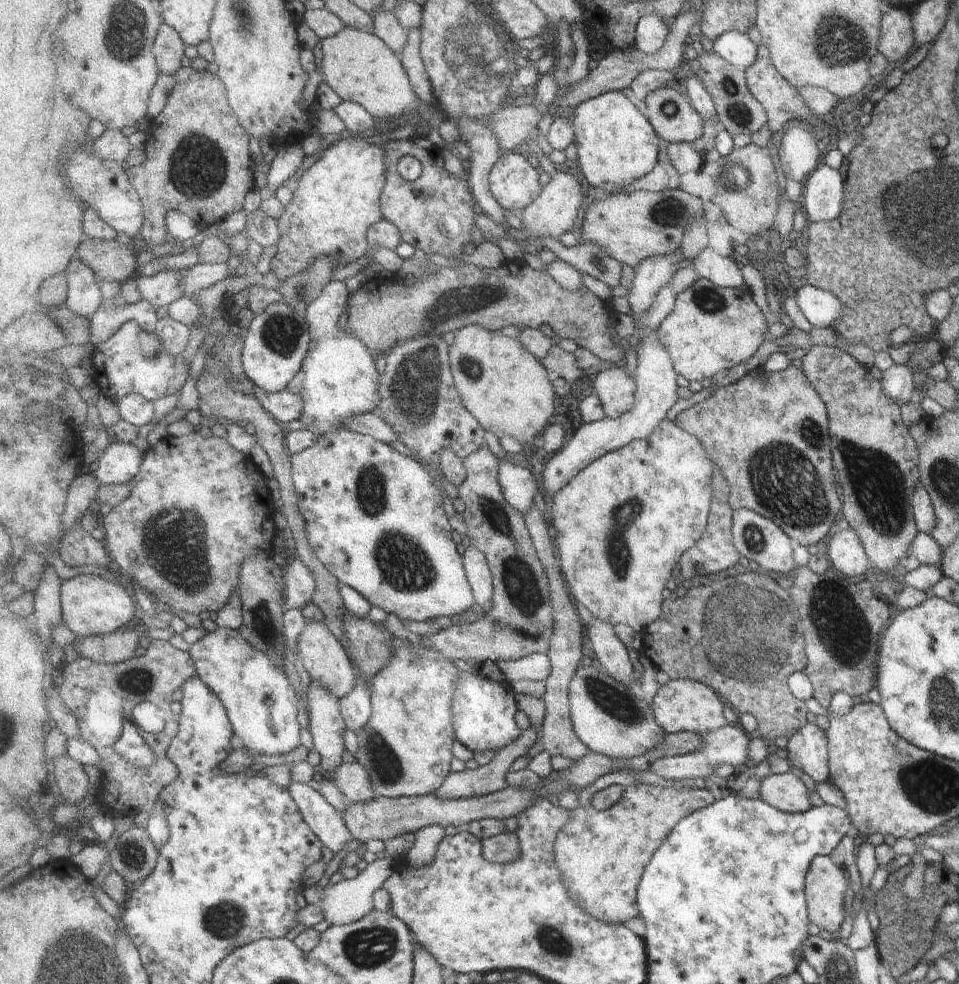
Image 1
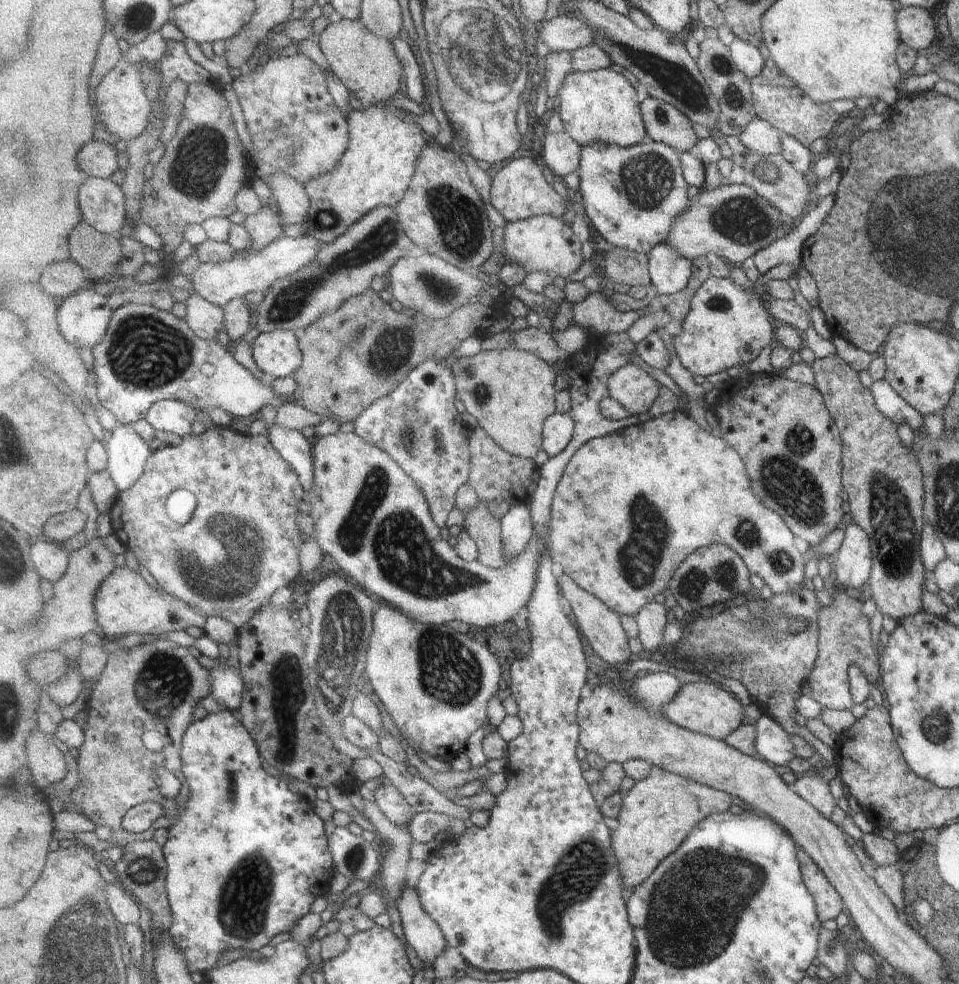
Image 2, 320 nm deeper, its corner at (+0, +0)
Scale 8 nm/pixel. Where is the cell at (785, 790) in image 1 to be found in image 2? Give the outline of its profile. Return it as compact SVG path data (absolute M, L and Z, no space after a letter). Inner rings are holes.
M812 773L798 774L792 785L795 794L806 800L819 814L826 819L835 810L835 800L827 788L827 784Z

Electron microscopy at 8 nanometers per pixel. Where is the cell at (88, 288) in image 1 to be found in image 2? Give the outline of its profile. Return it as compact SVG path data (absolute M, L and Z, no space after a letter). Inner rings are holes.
M88 286L81 290L81 294L75 294L63 302L59 308L59 330L66 338L67 344L75 350L90 350L93 353L94 348L106 336L114 310L109 308L107 297L95 293L96 286Z

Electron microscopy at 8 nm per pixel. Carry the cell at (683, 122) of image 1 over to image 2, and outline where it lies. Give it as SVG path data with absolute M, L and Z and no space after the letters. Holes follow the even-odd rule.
M648 96L640 106L649 139L668 144L679 152L689 152L698 143L693 121L670 103Z

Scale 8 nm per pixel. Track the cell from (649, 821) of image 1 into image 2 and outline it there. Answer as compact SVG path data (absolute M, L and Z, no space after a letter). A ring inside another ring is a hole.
M655 766L645 780L635 782L632 789L624 793L623 808L617 818L618 827L612 832L612 845L624 886L643 884L704 818L728 811L729 806L729 793Z

